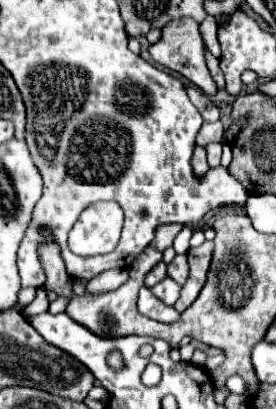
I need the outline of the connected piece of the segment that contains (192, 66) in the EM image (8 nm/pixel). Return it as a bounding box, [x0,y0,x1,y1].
[149,18,217,94]

